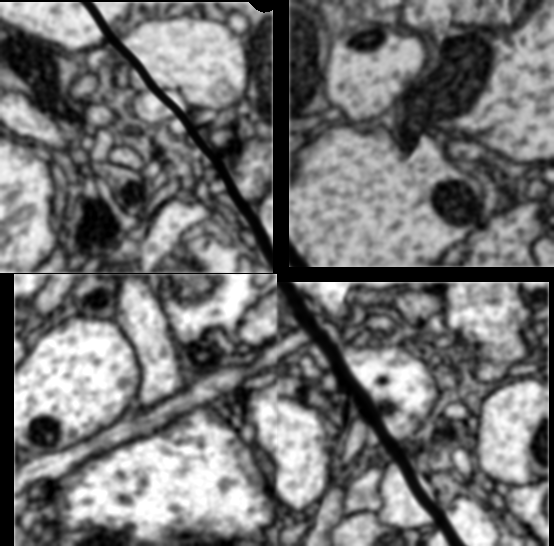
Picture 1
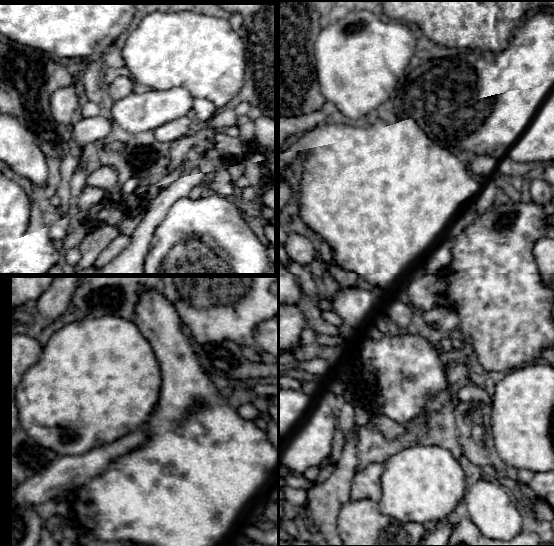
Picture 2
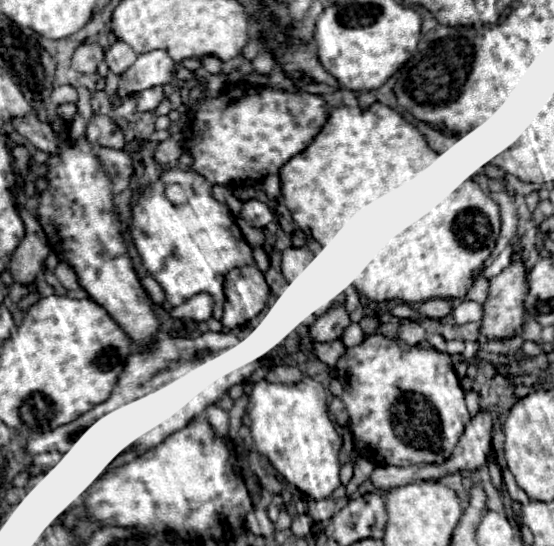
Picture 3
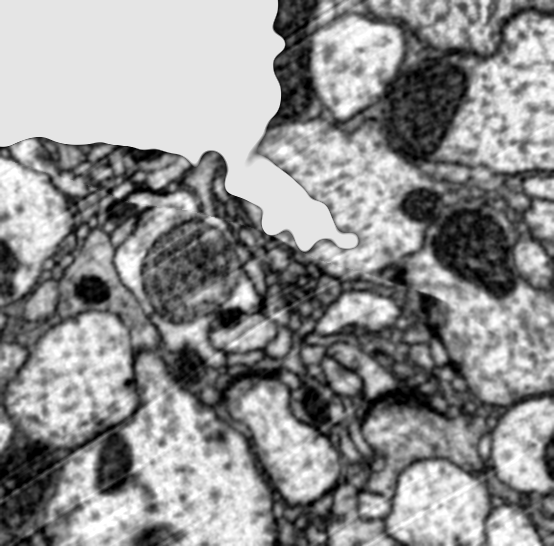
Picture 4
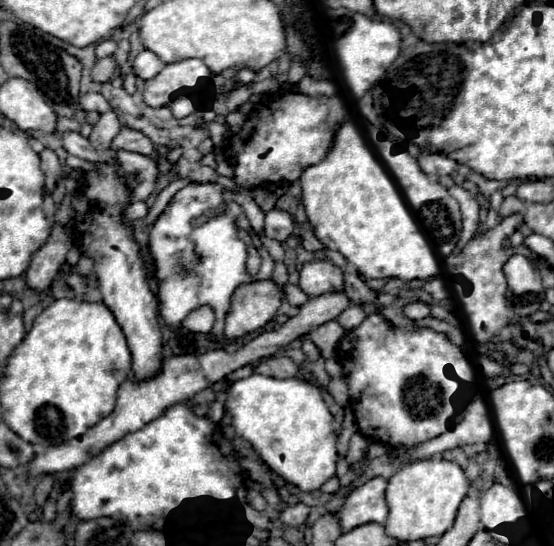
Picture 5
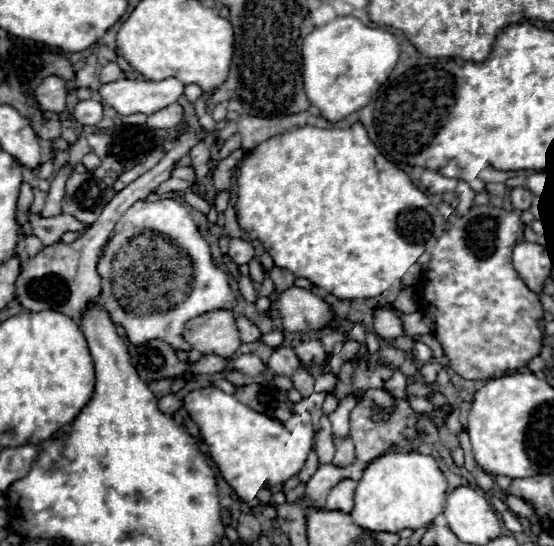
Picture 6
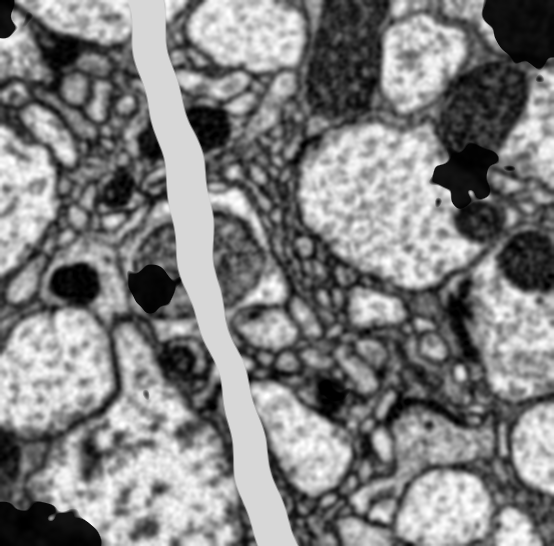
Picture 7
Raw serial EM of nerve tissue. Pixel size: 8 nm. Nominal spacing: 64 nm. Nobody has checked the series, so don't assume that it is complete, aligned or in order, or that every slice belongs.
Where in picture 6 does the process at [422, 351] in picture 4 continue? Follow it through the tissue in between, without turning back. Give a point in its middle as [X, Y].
[388, 326]

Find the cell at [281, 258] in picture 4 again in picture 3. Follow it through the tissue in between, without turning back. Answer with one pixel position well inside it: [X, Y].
[257, 214]

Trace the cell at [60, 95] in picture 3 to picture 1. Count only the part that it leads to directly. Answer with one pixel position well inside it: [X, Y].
[97, 115]

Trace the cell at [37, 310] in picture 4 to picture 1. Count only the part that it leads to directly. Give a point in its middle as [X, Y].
[51, 297]

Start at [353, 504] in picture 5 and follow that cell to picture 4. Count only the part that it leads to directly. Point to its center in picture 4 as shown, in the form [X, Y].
[372, 507]

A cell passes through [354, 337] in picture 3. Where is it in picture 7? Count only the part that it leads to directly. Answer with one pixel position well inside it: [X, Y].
[373, 350]

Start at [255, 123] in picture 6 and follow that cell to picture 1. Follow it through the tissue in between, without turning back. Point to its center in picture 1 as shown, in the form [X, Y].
[265, 131]

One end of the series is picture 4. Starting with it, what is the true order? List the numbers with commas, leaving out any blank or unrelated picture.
4, 7, 6, 2, 1, 5, 3

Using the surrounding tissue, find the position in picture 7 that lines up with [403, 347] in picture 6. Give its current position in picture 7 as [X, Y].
[446, 365]

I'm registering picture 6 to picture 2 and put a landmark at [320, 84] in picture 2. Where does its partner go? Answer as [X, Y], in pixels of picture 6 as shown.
[304, 81]

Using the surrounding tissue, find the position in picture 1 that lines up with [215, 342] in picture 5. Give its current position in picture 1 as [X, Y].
[232, 351]

